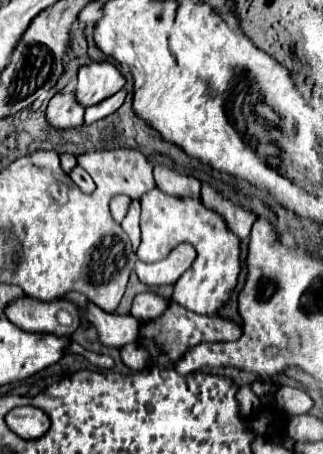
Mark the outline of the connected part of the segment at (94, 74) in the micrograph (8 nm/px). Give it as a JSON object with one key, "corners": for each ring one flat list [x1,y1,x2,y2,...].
{"corners":[[89,63,79,69,75,101,81,107,91,107,111,97,125,85,123,75,111,63]]}

